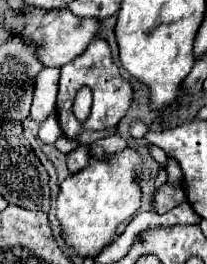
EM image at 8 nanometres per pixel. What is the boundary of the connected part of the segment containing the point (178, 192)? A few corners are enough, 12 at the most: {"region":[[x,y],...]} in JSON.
{"region":[[163,184],[155,192],[155,212],[165,214],[185,202],[181,186]]}

